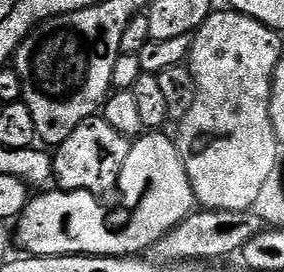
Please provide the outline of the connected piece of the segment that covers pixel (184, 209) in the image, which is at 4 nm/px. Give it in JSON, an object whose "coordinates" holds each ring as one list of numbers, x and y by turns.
{"coordinates":[[151,130,132,143,113,196,115,201,108,208,93,192,54,190,43,192,40,196,32,195,17,218,19,240,28,248,26,251,33,256,138,256,146,253,146,248,147,251,154,249,161,237,169,234,169,230,176,228,197,208,193,186,189,182,189,174,185,174,176,141,163,134,162,131]]}

